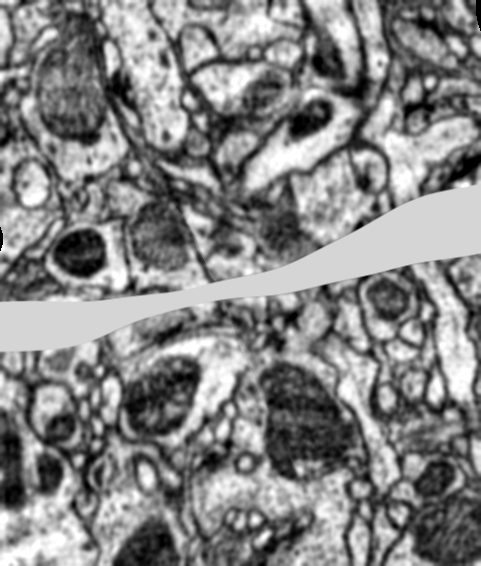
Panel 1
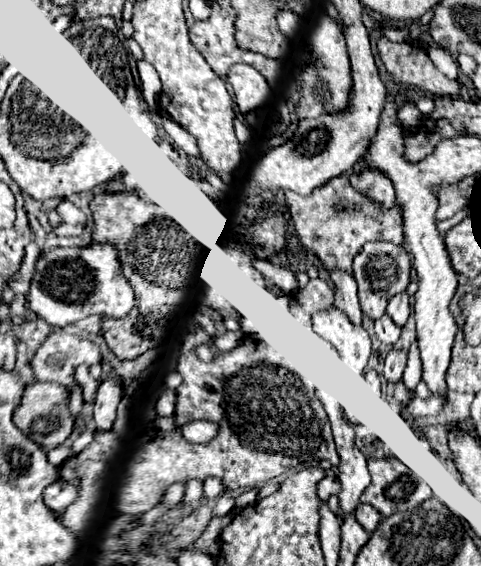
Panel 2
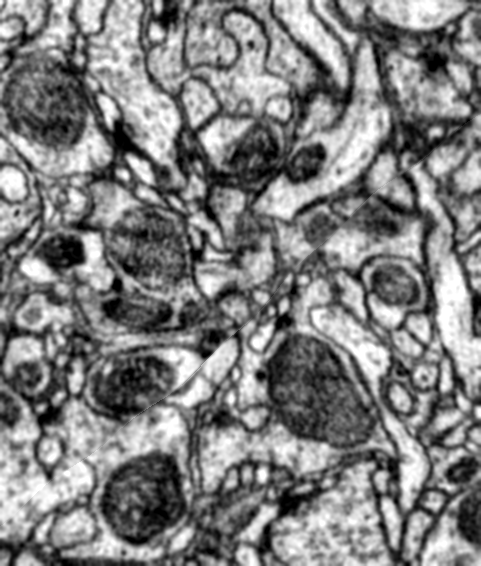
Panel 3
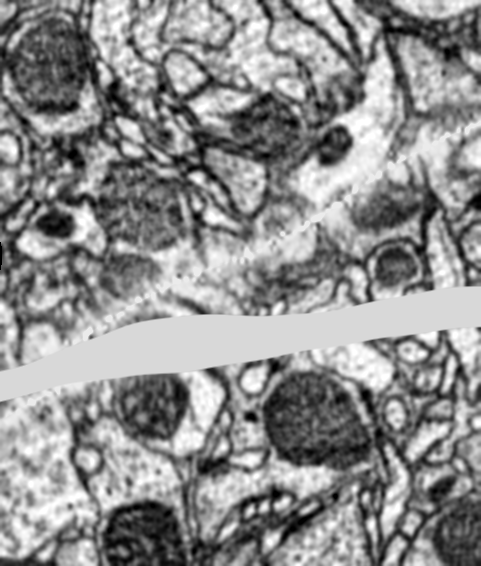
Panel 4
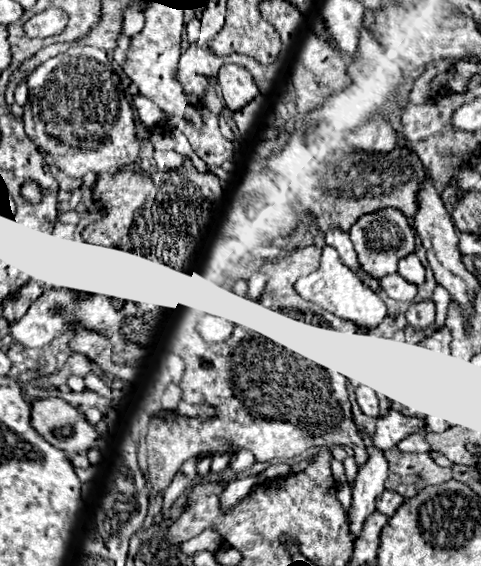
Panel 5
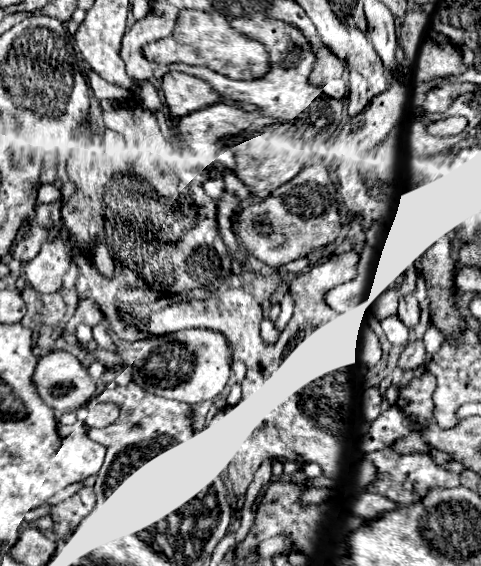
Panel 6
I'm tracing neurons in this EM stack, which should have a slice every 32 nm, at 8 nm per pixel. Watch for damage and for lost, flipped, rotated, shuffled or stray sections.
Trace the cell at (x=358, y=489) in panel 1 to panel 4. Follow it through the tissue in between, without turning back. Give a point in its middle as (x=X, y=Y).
(x=367, y=504)

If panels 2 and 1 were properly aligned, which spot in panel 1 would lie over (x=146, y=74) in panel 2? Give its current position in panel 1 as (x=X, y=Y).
(x=110, y=55)

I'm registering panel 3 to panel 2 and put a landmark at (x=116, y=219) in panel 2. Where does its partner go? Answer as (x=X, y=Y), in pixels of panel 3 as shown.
(x=109, y=206)

